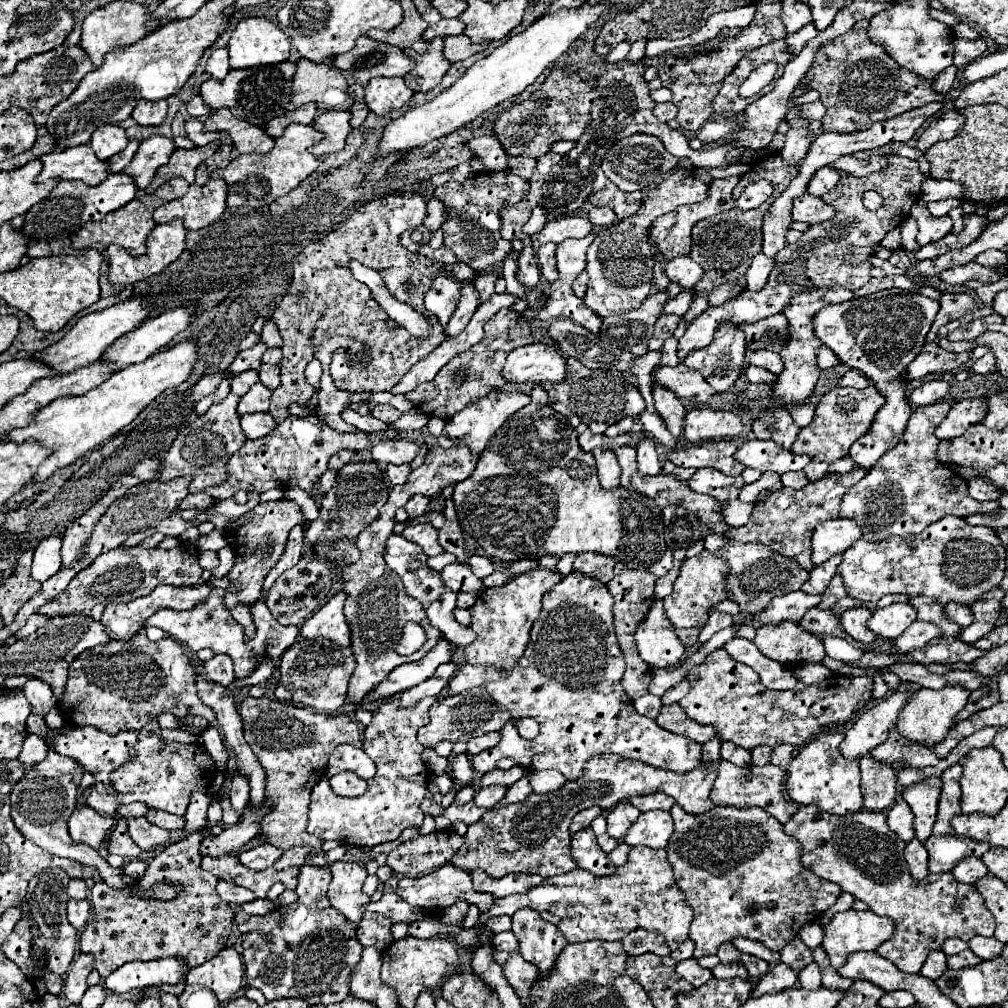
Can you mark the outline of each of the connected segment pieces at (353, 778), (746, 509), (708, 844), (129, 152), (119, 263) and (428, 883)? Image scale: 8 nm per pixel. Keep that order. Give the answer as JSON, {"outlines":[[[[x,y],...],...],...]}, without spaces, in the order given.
{"outlines":[[[[349,770],[331,776],[329,786],[341,796],[361,796],[367,792],[367,780],[359,778],[357,774],[351,774]]],[[[731,500],[731,502],[723,504],[723,512],[725,512],[725,522],[729,526],[743,526],[743,524],[747,524],[747,518],[751,518],[753,504],[745,504],[741,500]]],[[[681,806],[671,808],[675,820],[675,832],[667,844],[669,862],[675,872],[679,888],[685,892],[687,904],[693,908],[693,922],[689,938],[695,942],[693,958],[701,960],[703,956],[713,956],[719,952],[719,946],[731,942],[737,936],[759,940],[771,950],[781,950],[791,942],[803,924],[813,922],[829,906],[835,904],[841,888],[829,880],[815,876],[811,870],[803,868],[799,862],[801,846],[789,834],[783,834],[783,826],[759,808],[729,808],[715,806],[705,814],[687,814]]],[[[129,140],[129,144],[127,144],[127,148],[123,150],[123,152],[119,152],[119,154],[115,154],[115,158],[111,158],[109,160],[109,172],[121,172],[129,162],[131,162],[131,158],[133,158],[133,154],[137,152],[137,146],[139,146],[141,142],[139,140]]],[[[173,220],[173,222],[167,222],[167,224],[157,224],[155,226],[151,236],[147,238],[147,254],[143,254],[143,256],[131,256],[117,244],[107,246],[107,252],[109,252],[109,280],[113,284],[133,284],[133,282],[139,282],[143,278],[151,276],[151,274],[161,272],[167,264],[175,262],[179,258],[179,254],[185,250],[185,234],[187,234],[187,230],[183,226],[183,220]]],[[[447,864],[427,876],[419,876],[419,878],[401,878],[399,884],[397,884],[397,896],[403,898],[407,904],[411,906],[417,906],[417,908],[423,908],[425,912],[429,914],[437,914],[441,912],[445,906],[453,904],[455,900],[463,898],[467,900],[469,904],[475,904],[481,912],[487,912],[491,910],[491,906],[495,904],[495,896],[493,894],[487,894],[487,892],[475,892],[473,886],[471,886],[471,876],[469,872],[465,870],[459,870],[455,868],[453,864]]]]}

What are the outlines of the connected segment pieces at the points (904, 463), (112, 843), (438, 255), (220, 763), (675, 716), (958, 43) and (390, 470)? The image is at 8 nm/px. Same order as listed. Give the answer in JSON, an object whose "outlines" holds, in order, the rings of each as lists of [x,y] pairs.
{"outlines":[[[[943,400],[943,402],[937,402],[937,404],[931,404],[927,408],[917,408],[911,418],[909,418],[909,424],[899,440],[899,444],[889,450],[887,454],[883,454],[879,458],[879,462],[867,472],[867,476],[863,478],[863,482],[855,484],[843,498],[841,502],[841,514],[839,516],[845,516],[845,518],[853,518],[859,522],[859,526],[865,526],[867,530],[863,530],[863,538],[865,540],[871,540],[871,542],[879,542],[883,538],[889,538],[893,534],[897,536],[903,536],[903,538],[909,538],[913,532],[923,532],[925,530],[925,524],[931,524],[931,522],[937,522],[939,518],[943,518],[945,514],[953,514],[953,516],[959,516],[959,518],[965,518],[969,514],[977,514],[977,512],[991,512],[991,510],[997,510],[999,504],[995,502],[977,502],[973,500],[969,494],[967,494],[967,482],[955,474],[953,470],[945,470],[939,466],[939,460],[935,458],[937,454],[937,444],[939,440],[935,438],[933,430],[935,426],[945,418],[945,414],[949,412],[953,400]]],[[[119,818],[117,826],[109,838],[109,854],[119,854],[127,860],[135,860],[141,856],[141,848],[131,840],[127,818]]],[[[425,244],[425,246],[421,246],[421,248],[419,248],[419,252],[421,252],[423,256],[433,258],[433,262],[439,262],[439,264],[445,264],[445,266],[451,266],[451,264],[459,262],[459,260],[455,258],[455,254],[453,254],[449,248],[445,248],[445,246],[441,246],[441,248],[433,250],[433,248],[429,248],[429,246]]],[[[213,726],[205,728],[203,734],[199,736],[199,742],[207,750],[207,754],[211,754],[211,760],[215,762],[215,772],[219,772],[221,768],[227,766],[228,753],[217,728]]],[[[669,704],[669,706],[663,706],[659,710],[659,716],[655,718],[655,722],[673,732],[673,734],[681,734],[681,736],[687,736],[699,744],[705,744],[707,740],[711,740],[713,736],[717,736],[715,730],[711,730],[711,726],[703,726],[703,724],[697,724],[695,720],[687,718],[683,708],[679,704]]],[[[975,38],[975,40],[955,40],[955,66],[957,68],[965,68],[967,64],[975,62],[977,58],[981,58],[987,52],[987,44],[985,38]]],[[[387,464],[387,470],[385,470],[391,484],[405,484],[409,472],[411,472],[409,464],[399,464],[399,466],[397,464]]]]}

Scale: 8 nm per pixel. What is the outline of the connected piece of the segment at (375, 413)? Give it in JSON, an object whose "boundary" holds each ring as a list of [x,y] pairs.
{"boundary":[[[377,404],[377,406],[371,408],[371,416],[373,416],[373,418],[379,418],[379,420],[383,420],[383,422],[395,422],[395,420],[401,416],[401,412],[395,410],[395,408],[389,406],[389,404]]]}

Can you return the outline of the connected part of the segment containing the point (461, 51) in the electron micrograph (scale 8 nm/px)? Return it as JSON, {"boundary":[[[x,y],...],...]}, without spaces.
{"boundary":[[[459,34],[459,36],[445,36],[445,58],[449,62],[459,62],[459,60],[465,60],[477,52],[483,52],[489,42],[481,42],[481,44],[473,44],[465,34]]]}

